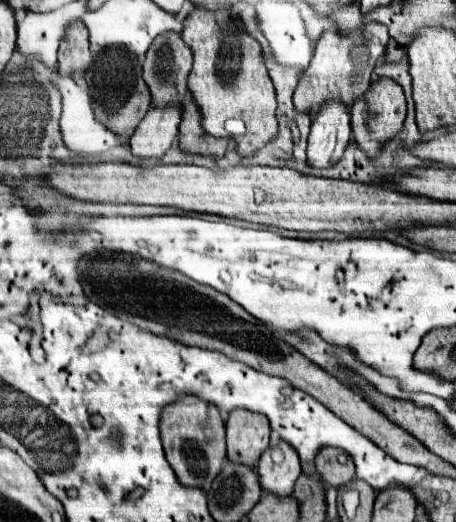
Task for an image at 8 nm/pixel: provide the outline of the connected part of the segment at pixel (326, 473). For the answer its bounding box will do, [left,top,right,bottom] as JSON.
[316,448,356,486]

